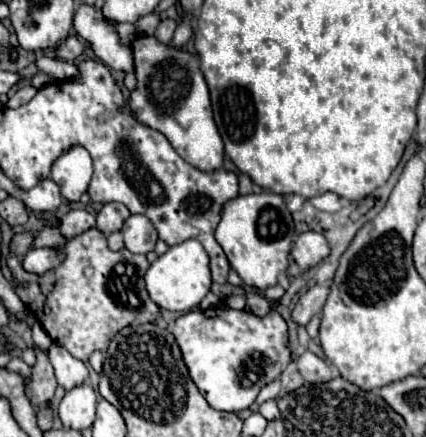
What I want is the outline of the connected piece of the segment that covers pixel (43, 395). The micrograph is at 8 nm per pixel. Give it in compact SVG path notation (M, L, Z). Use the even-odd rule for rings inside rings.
M34 348L34 352L38 362L32 368L32 380L26 384L26 396L34 406L38 406L40 402L50 400L54 396L56 378L54 378L54 368L48 362L46 354L42 354L38 348Z

